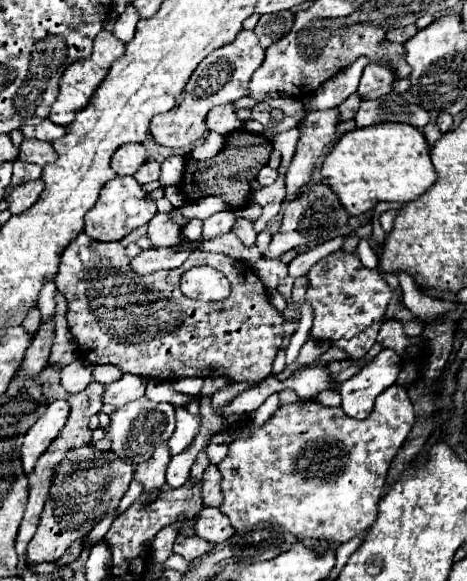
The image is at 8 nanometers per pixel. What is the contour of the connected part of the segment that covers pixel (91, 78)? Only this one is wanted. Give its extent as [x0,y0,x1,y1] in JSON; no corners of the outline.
[48,29,124,125]

